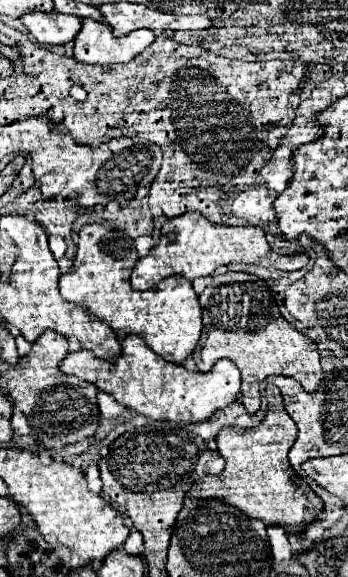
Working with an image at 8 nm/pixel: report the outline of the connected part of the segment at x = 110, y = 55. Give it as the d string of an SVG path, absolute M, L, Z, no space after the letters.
M93 18L83 20L83 28L75 38L75 60L85 64L117 64L129 62L139 56L145 48L153 44L157 32L153 30L137 30L133 34L125 34L115 38L109 30L109 24L97 22Z

